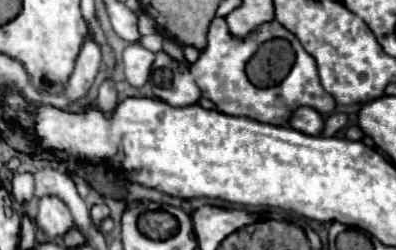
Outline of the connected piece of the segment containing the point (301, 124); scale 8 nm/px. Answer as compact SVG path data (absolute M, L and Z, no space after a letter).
M301 107L293 113L291 127L301 133L307 133L307 135L321 135L321 131L325 127L325 119L319 111L315 111L311 107Z

